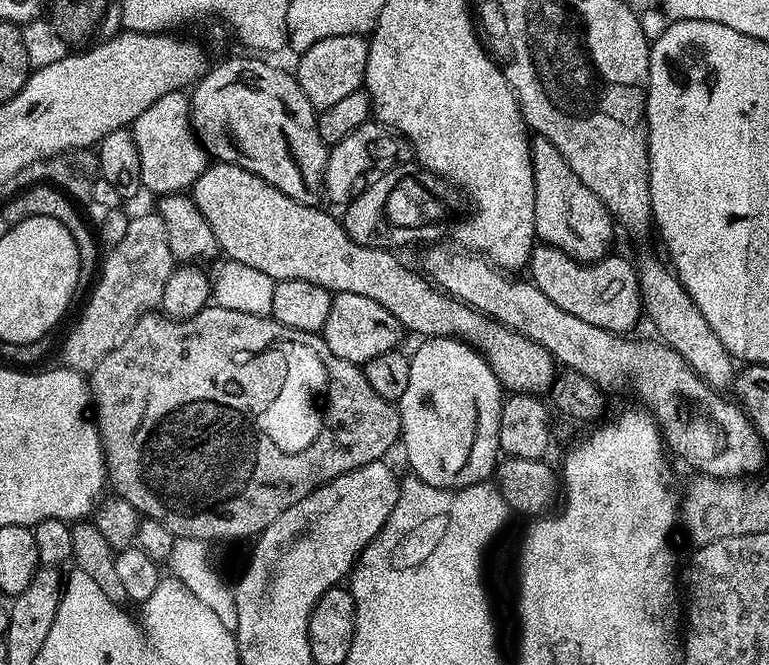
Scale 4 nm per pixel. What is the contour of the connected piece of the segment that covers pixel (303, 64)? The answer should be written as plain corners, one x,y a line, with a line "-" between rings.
338,34
334,38
322,38
310,46
310,50
299,53
300,60
294,67
294,75
298,86
302,86
302,94
310,98
312,107
319,110
326,106
334,106
341,98
354,94
364,83
366,74
366,58
368,57
368,40
354,34

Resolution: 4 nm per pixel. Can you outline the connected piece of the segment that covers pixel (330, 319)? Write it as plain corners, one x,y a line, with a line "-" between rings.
338,292
333,295
330,314
326,314
326,322
322,329
322,338
326,346
338,358
357,366
370,362
370,358
378,358
378,354
395,352
401,347
400,335
405,335
406,329
400,325
398,318
386,310
386,306
378,306
374,298
366,298
362,294
346,294

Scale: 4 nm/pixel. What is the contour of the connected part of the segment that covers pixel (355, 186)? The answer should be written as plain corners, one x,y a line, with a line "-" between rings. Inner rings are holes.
369,122
358,126
354,134
346,134
342,142
331,145
328,161
324,167
324,190
327,199
337,200
340,206
347,205
349,200
362,194
366,186
378,182
378,178
393,171
398,163
396,155
400,152
399,142
401,143
397,133
387,124

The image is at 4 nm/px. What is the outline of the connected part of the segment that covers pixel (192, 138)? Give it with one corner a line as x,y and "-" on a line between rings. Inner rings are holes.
183,91
162,94
154,106
138,114
130,129
137,143
141,186
145,193
156,192
157,197
183,193
207,170
210,157
192,129
192,106

